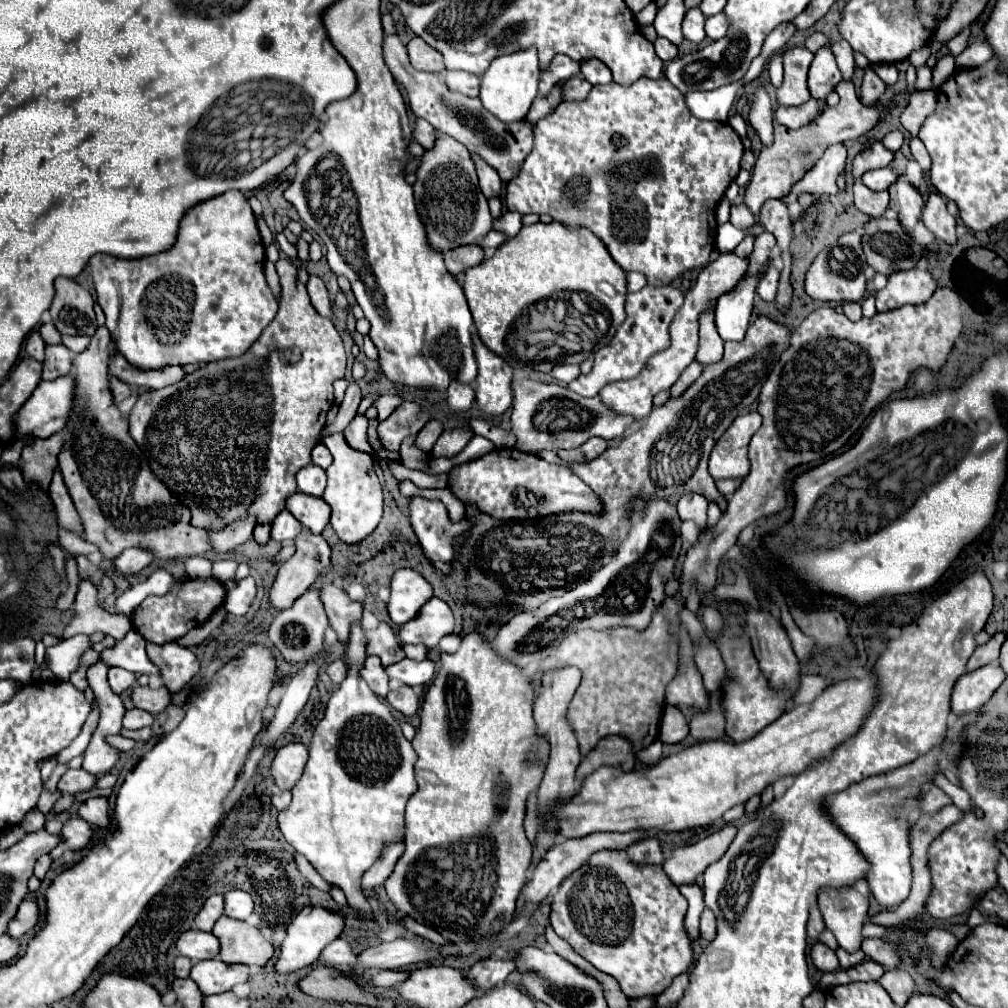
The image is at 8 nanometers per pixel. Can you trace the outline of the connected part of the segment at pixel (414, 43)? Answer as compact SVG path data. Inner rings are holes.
M413 37L407 43L407 51L409 51L409 59L411 65L419 71L443 71L443 57L439 55L439 51L435 51L433 47L429 47L423 39Z

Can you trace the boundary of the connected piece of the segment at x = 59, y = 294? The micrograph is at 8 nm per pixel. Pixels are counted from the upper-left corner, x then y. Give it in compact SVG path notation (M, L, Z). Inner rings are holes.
M55 279L55 299L49 311L59 333L91 337L97 329L93 297L73 279Z

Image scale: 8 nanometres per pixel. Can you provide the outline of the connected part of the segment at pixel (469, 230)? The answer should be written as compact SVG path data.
M449 135L437 137L435 147L427 149L419 157L415 175L415 205L425 225L431 249L445 253L461 245L477 243L477 239L491 231L493 217L489 213L487 197L477 183L475 165L469 157L469 151L459 141L451 139Z

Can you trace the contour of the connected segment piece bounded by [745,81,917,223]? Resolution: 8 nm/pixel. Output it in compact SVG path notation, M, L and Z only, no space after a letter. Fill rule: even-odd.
M841 81L835 87L835 91L841 95L841 101L835 107L827 107L823 111L823 115L819 115L819 119L813 121L813 123L809 123L807 127L787 129L787 127L783 127L779 123L775 125L775 141L773 141L771 147L763 147L761 149L761 155L759 155L755 167L753 167L751 181L749 181L747 189L745 189L745 205L753 213L753 217L755 217L757 223L759 223L759 211L761 211L763 203L767 199L771 199L771 197L779 197L781 199L781 197L789 195L791 187L799 179L803 179L807 171L811 171L815 167L815 163L823 157L823 153L825 153L827 147L865 135L875 125L879 125L887 117L887 113L891 113L901 101L905 101L913 93L917 93L915 87L913 89L903 89L901 93L897 93L893 97L893 101L889 105L885 105L883 109L879 109L877 105L871 105L871 107L861 105L851 81Z

